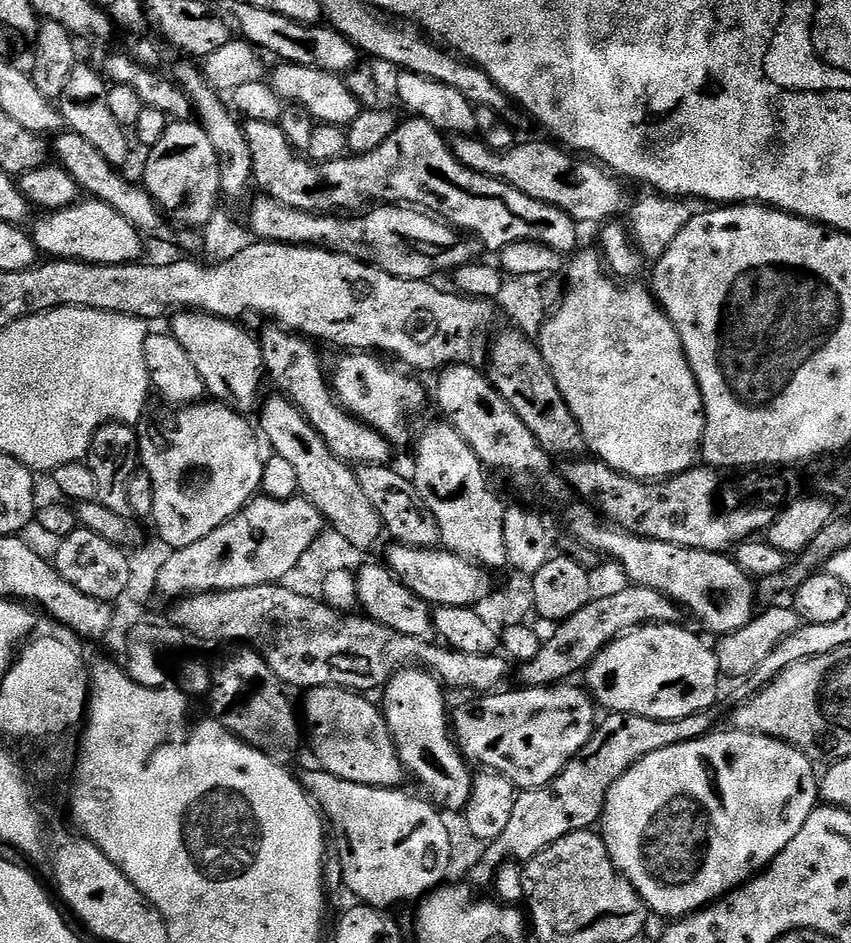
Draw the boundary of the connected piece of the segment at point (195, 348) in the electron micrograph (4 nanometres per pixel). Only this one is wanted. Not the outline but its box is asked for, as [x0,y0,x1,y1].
[170,310,266,414]

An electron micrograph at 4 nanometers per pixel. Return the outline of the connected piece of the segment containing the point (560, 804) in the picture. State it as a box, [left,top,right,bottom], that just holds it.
[470,711,716,889]

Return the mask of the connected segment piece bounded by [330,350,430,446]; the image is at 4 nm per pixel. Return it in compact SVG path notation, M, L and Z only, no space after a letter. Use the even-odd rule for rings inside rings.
M352 350L341 356L344 357L330 368L330 383L342 407L350 415L358 417L363 424L370 425L375 432L381 432L393 446L404 444L408 439L411 441L412 424L408 419L415 412L422 411L427 400L429 403L429 389L427 392L415 380L415 375L403 376L390 365L383 364L379 355L369 354L364 350Z

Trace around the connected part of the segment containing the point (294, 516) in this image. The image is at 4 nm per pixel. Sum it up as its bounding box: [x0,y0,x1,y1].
[156,494,325,602]

